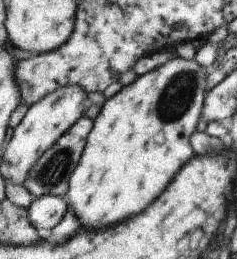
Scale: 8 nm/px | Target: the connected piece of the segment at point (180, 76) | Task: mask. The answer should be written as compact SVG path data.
M174 53L165 64L141 75L116 95L108 99L97 115L92 133L87 141L87 149L70 178L67 201L84 227L108 227L142 213L154 199L158 199L164 189L178 175L180 165L184 167L192 155L190 137L198 129L203 117L205 101L209 93L209 68L205 68L195 58L184 59Z

